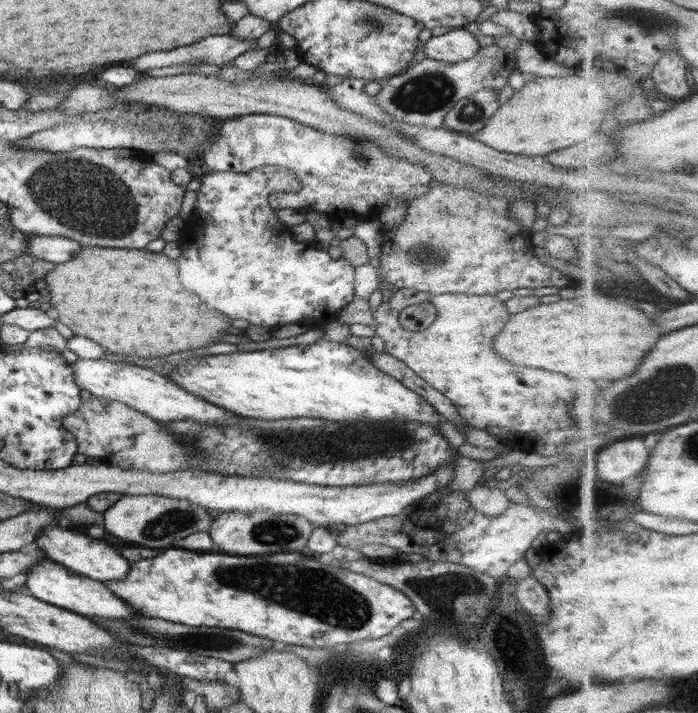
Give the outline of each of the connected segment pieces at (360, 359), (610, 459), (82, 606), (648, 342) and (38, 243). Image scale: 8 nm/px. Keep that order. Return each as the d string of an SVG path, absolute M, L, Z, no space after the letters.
M320 337L314 344L277 347L261 351L234 352L226 356L208 356L196 364L186 364L178 372L166 375L184 390L224 408L228 412L262 420L284 418L322 418L330 422L384 422L384 420L412 420L440 429L441 414L422 396L402 385L400 381L376 368L370 358L342 342L329 342Z
M643 435L612 439L610 445L598 452L594 460L603 489L613 482L624 484L628 478L640 476L650 458Z
M40 560L26 572L28 580L26 586L34 594L34 597L60 608L71 610L82 616L100 616L100 618L134 618L139 616L138 611L130 604L124 602L124 599L118 598L108 587L102 583L92 580L82 574L71 572L64 566L52 560Z
M569 292L558 302L540 304L514 314L502 329L492 342L492 347L506 361L510 360L514 364L532 368L544 368L550 372L564 374L568 378L580 378L580 374L586 376L594 374L596 378L606 378L606 380L622 380L624 376L632 376L640 368L648 352L654 350L654 346L666 335L648 312L624 304L620 300L614 300L610 296L596 296L582 292Z
M33 235L30 238L30 244L28 244L30 255L55 265L72 260L80 250L82 250L81 244L63 236Z

